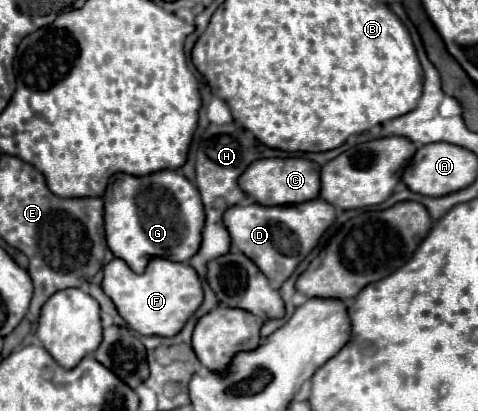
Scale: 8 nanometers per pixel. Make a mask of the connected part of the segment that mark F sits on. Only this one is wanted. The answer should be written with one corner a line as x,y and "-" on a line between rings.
113,258
103,266
101,288
111,298
127,326
143,336
177,334
203,300
197,272
187,262
171,262
167,258
153,258
143,274
135,274
121,258

